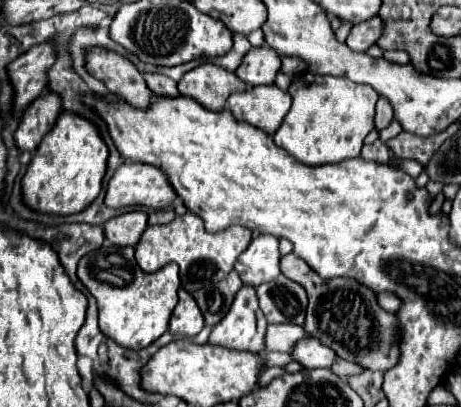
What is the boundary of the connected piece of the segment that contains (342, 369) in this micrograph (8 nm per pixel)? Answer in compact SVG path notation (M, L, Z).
M335 359L335 363L331 365L331 371L333 371L335 375L339 375L339 377L349 377L349 375L353 375L353 373L363 371L363 367L357 367L355 363L347 363L347 361L343 361L343 359Z

